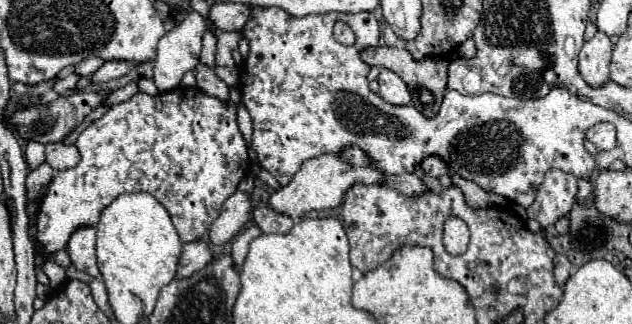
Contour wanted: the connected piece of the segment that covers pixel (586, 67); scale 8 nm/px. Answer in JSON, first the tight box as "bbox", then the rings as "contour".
{"bbox":[579,32,613,86],"contour":[[[597,32],[587,40],[579,52],[579,72],[591,86],[601,86],[609,82],[609,62],[611,62],[613,42],[607,34]]]}

